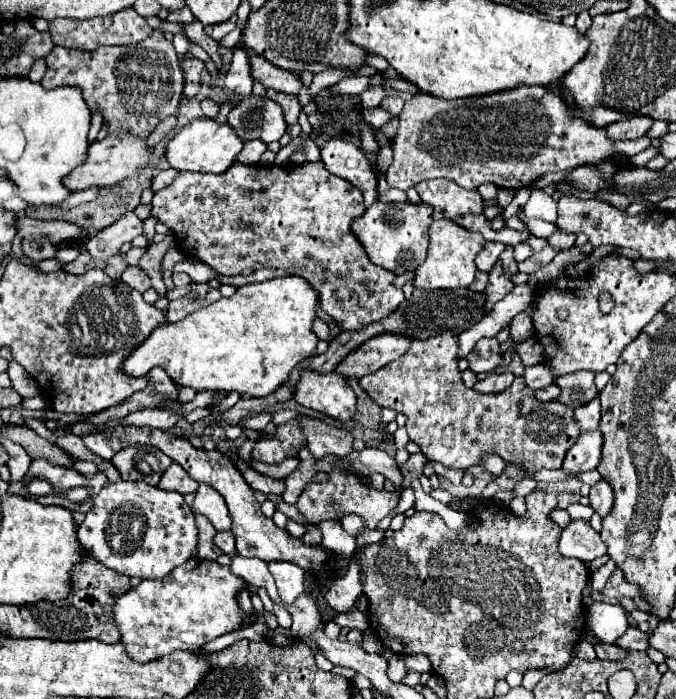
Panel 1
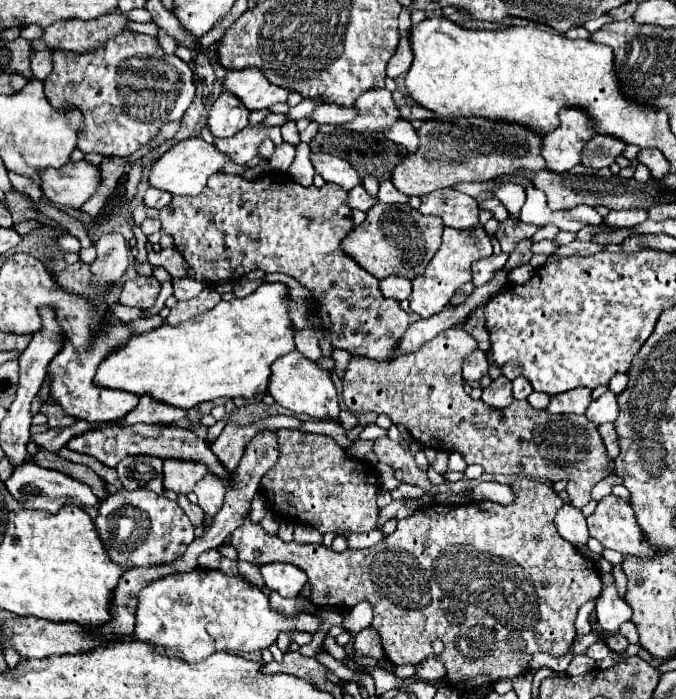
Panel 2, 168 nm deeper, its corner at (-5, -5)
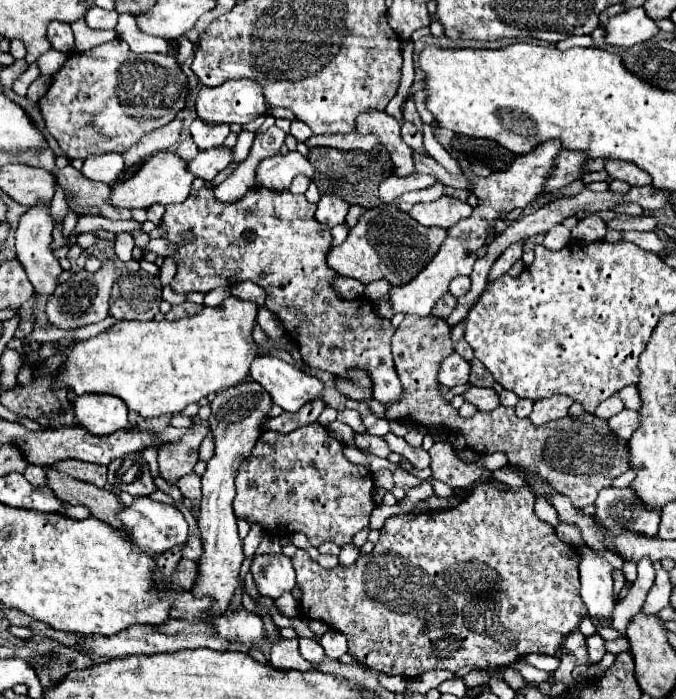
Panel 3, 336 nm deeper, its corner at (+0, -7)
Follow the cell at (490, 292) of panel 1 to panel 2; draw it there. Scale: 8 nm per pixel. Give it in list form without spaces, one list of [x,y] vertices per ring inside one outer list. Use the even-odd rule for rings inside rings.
[[[485,305],[477,307],[477,309],[469,315],[469,319],[465,321],[463,329],[465,329],[469,335],[473,335],[473,337],[477,339],[477,343],[479,343],[479,349],[487,353],[491,345],[489,345],[489,335],[487,335],[487,331],[485,331],[485,315],[483,315],[483,307],[485,307]]]

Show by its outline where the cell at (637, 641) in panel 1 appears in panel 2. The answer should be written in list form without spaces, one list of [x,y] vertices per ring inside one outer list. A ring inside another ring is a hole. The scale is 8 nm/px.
[[[617,633],[617,635],[607,635],[605,643],[609,645],[611,651],[617,651],[617,653],[623,653],[623,651],[629,647],[629,641],[627,641],[621,633]]]

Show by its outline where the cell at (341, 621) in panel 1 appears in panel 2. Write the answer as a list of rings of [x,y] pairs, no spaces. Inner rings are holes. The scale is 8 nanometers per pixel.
[[[201,567],[187,573],[173,573],[149,583],[139,593],[139,603],[135,611],[135,639],[153,645],[161,655],[177,657],[187,663],[195,663],[217,651],[229,651],[229,649],[259,651],[269,647],[281,631],[287,633],[291,629],[297,629],[297,631],[317,633],[321,625],[323,625],[323,619],[309,613],[299,615],[295,619],[283,619],[279,613],[275,613],[269,607],[269,597],[257,585],[251,585],[247,579],[239,575],[231,577],[221,573],[219,569],[201,569]]]

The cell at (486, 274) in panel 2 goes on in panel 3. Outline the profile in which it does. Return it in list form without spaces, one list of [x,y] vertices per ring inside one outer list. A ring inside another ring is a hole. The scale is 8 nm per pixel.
[[[460,275],[460,277],[454,277],[454,281],[450,283],[450,289],[448,289],[448,291],[450,291],[454,297],[462,297],[462,295],[468,293],[468,289],[470,289],[470,277]]]

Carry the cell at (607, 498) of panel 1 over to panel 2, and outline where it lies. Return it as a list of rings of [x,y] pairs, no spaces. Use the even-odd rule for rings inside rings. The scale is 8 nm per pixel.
[[[607,495],[599,501],[593,515],[587,517],[589,535],[599,539],[603,547],[615,549],[623,555],[651,557],[653,549],[645,543],[633,509],[627,501]]]

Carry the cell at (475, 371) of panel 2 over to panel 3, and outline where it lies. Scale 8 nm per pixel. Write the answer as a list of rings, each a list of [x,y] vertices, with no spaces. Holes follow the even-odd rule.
[[[452,353],[440,365],[438,383],[446,385],[446,387],[464,385],[464,383],[468,383],[468,375],[470,375],[470,363],[466,363],[458,353]]]

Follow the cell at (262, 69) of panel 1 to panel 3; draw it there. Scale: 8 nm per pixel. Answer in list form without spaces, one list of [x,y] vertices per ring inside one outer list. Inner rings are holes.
[[[248,79],[226,81],[220,87],[202,87],[196,95],[198,119],[208,125],[248,123],[266,109],[262,87]]]

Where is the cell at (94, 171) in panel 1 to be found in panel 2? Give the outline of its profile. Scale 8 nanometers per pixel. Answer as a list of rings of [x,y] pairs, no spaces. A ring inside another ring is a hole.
[[[85,159],[61,169],[47,169],[41,175],[43,195],[61,207],[79,209],[101,185],[101,169]]]

